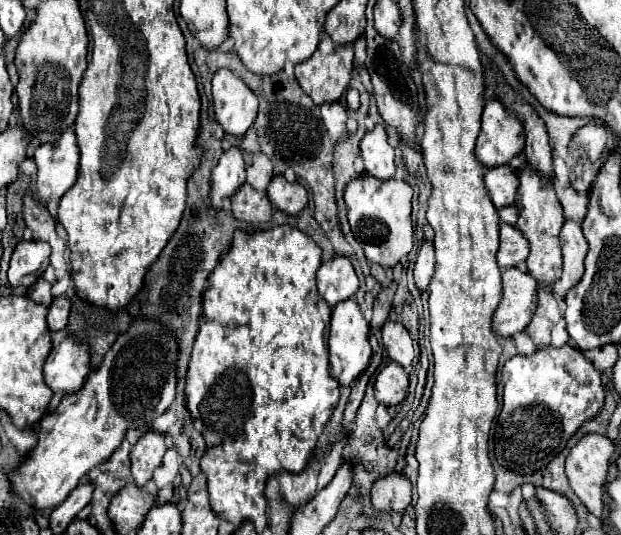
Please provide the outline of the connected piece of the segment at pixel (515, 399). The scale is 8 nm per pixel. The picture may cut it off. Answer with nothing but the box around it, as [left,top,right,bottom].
[494,344,602,474]

